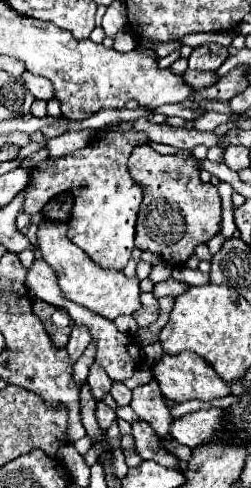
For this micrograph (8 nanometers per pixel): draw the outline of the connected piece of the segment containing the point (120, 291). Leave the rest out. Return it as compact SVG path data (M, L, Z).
M42 211L36 213L32 217L32 221L38 225L38 249L42 253L42 259L54 269L58 287L66 299L70 299L72 303L78 303L80 307L86 307L88 311L98 313L110 321L114 321L118 315L130 315L138 307L142 307L140 289L138 289L140 281L136 277L134 279L124 277L122 271L106 271L106 269L98 267L96 263L92 263L92 259L68 239L68 235L66 235L68 223L46 219L42 215Z

